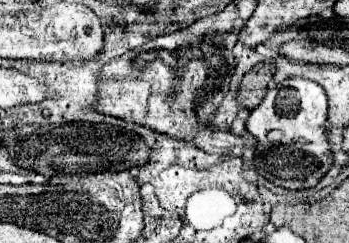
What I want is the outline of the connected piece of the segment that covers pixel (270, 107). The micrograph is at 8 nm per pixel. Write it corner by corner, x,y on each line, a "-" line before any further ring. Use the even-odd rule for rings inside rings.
289,78
285,80
285,88
271,86
263,102
247,118
247,130
257,140
253,164
267,182
287,190
307,190
317,186
333,166
327,140
327,94
317,82

